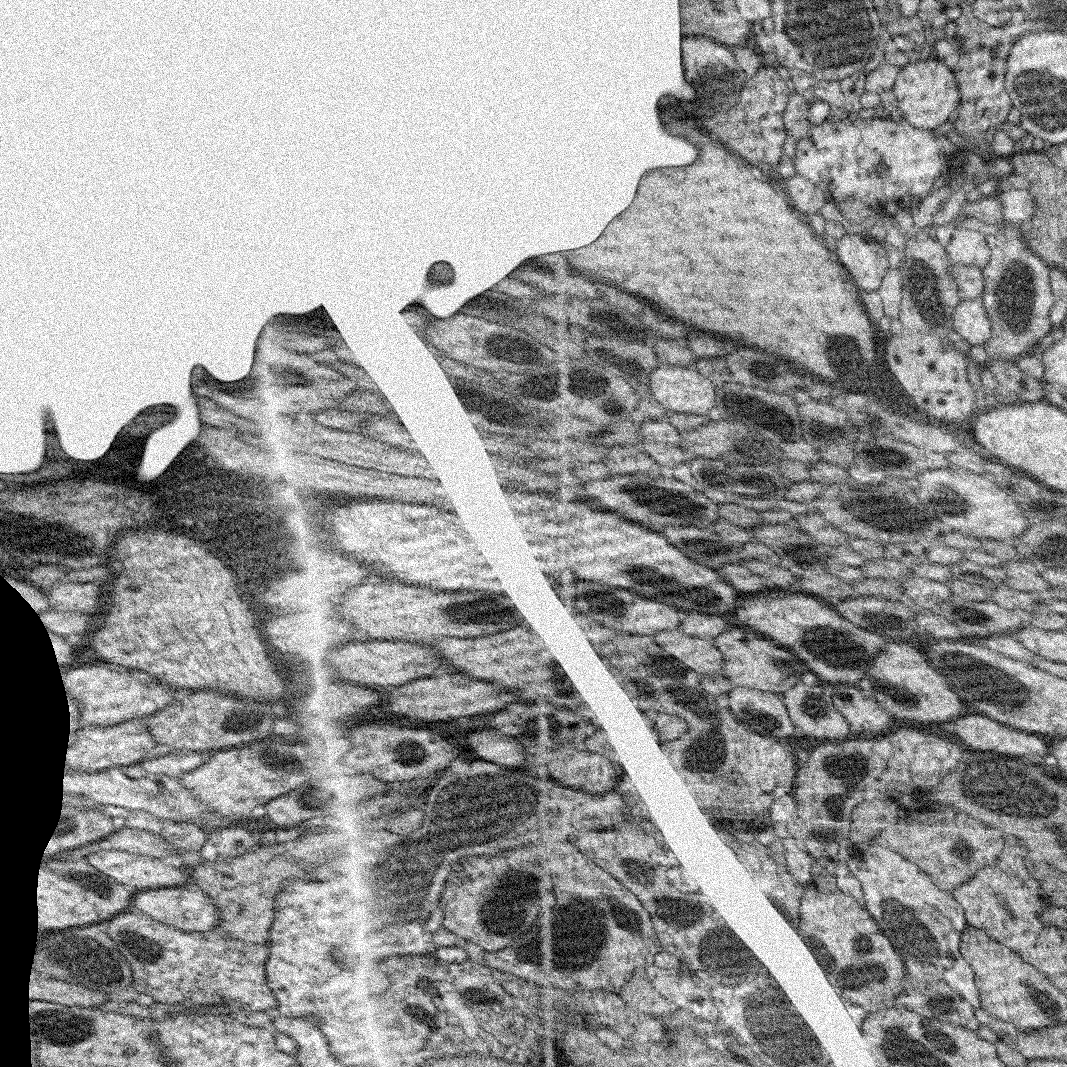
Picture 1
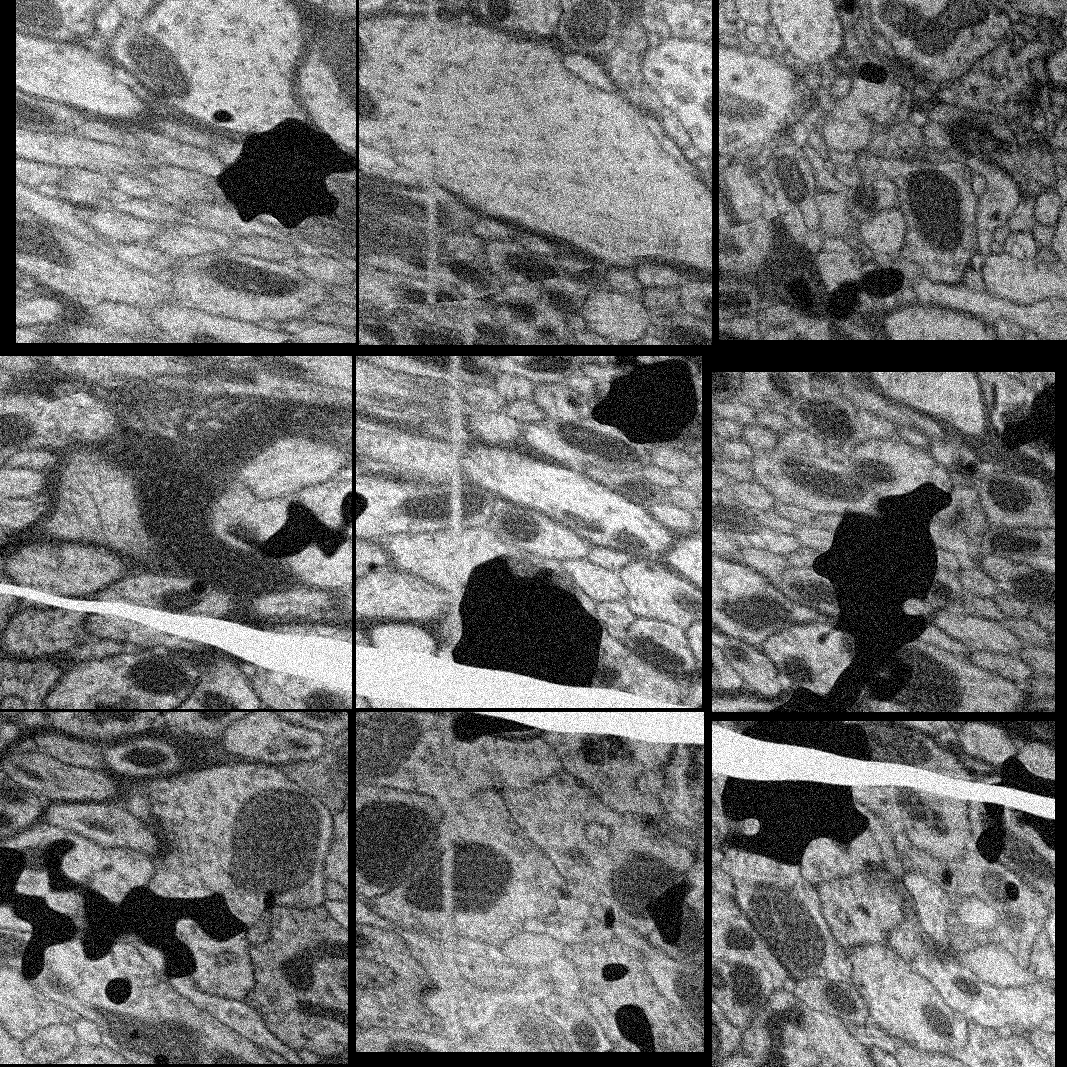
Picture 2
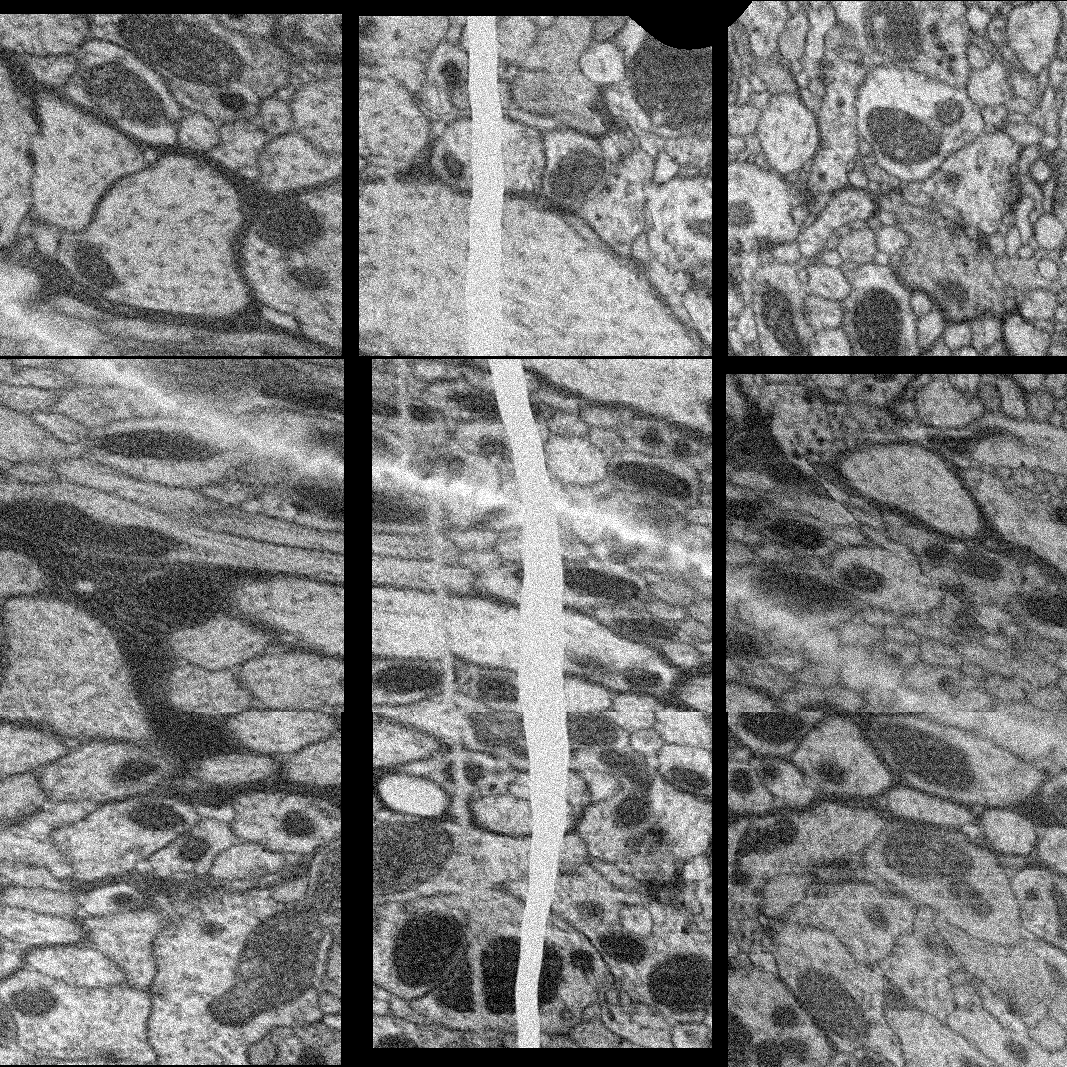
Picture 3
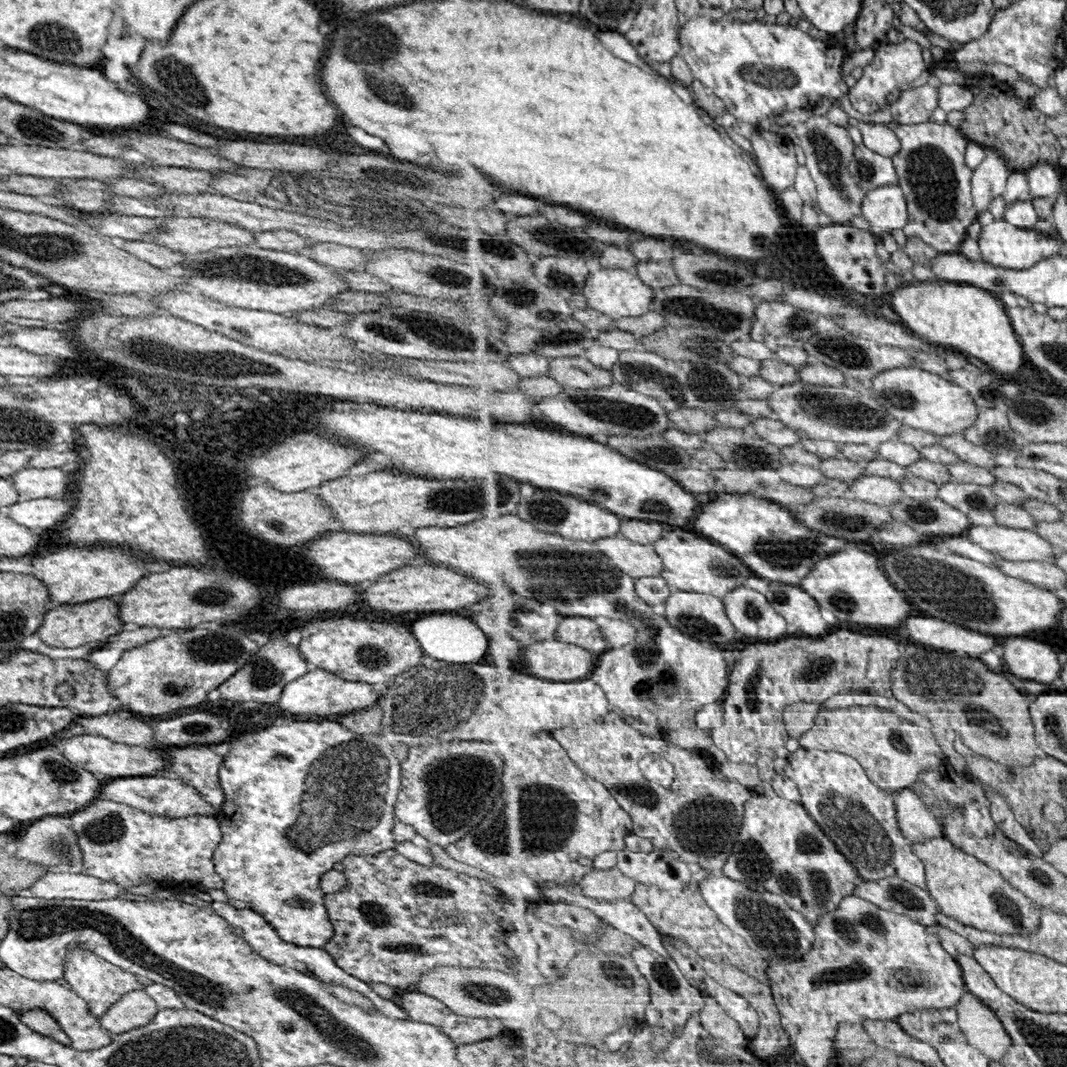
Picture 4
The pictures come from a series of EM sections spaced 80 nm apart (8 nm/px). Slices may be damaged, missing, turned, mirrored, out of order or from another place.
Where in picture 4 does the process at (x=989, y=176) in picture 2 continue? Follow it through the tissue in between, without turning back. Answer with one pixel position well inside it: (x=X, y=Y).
(x=990, y=180)

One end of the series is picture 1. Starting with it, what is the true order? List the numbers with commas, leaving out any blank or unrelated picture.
1, 3, 4, 2

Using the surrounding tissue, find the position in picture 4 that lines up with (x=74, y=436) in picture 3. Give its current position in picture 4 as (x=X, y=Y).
(x=152, y=261)

